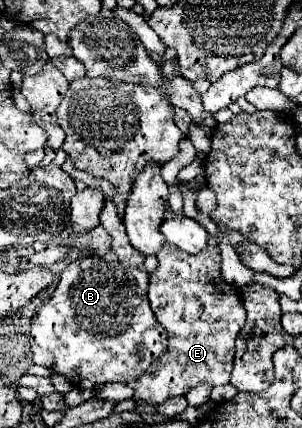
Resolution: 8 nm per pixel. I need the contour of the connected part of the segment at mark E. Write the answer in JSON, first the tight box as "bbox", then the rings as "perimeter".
{"bbox":[126,243,246,405],"perimeter":[[[166,243],[156,253],[156,257],[158,257],[158,267],[150,275],[148,299],[158,323],[168,333],[168,349],[156,361],[152,361],[152,367],[148,367],[148,371],[140,379],[132,379],[126,383],[134,391],[132,401],[148,405],[162,405],[172,397],[182,397],[200,383],[208,383],[212,387],[230,383],[230,371],[234,365],[234,339],[246,323],[246,311],[242,305],[242,297],[238,295],[240,293],[238,287],[226,283],[220,275],[222,259],[220,259],[220,249],[216,245],[204,247],[198,255],[190,255]]]}

